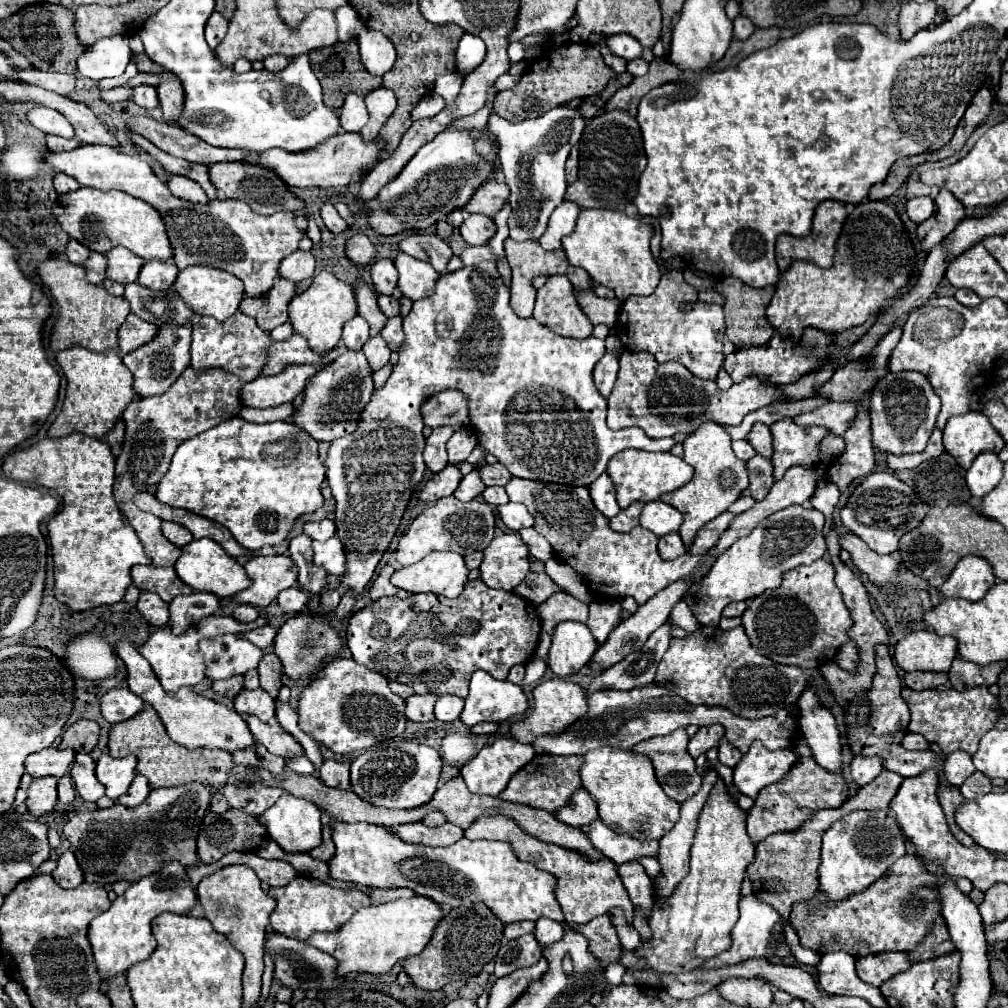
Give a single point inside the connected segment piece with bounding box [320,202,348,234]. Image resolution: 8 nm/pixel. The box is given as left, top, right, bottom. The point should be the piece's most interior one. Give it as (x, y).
(334, 223)

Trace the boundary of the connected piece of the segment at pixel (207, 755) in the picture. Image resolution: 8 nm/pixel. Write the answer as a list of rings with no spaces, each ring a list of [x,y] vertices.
[[[144,704],[144,710],[136,714],[136,718],[128,718],[128,722],[112,724],[108,750],[112,756],[128,756],[134,754],[138,758],[136,770],[148,778],[150,788],[170,788],[178,784],[186,784],[192,780],[208,782],[212,788],[220,788],[226,782],[226,770],[232,766],[232,756],[226,750],[188,750],[186,746],[178,746],[170,740],[164,730],[162,720],[150,704]]]

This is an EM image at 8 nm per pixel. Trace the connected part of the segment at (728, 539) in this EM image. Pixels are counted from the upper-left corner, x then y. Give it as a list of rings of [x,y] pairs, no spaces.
[[[792,466],[792,468],[784,474],[782,480],[776,480],[776,482],[774,482],[774,486],[770,488],[770,492],[768,492],[768,496],[766,496],[764,500],[756,502],[750,510],[746,510],[746,512],[742,512],[742,514],[736,516],[736,520],[732,522],[732,526],[722,534],[720,542],[714,546],[714,550],[712,550],[712,562],[714,562],[716,556],[720,556],[720,552],[724,552],[736,538],[748,534],[758,522],[762,522],[762,520],[768,518],[770,514],[774,514],[774,512],[778,512],[778,510],[782,510],[782,508],[786,508],[786,506],[792,506],[792,504],[806,504],[806,502],[810,500],[810,496],[814,494],[816,484],[818,484],[818,482],[816,482],[816,470],[806,470],[806,468],[802,468],[802,466]]]

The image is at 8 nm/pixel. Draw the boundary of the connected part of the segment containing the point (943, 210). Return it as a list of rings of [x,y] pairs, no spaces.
[[[940,190],[936,196],[936,212],[924,224],[918,226],[918,238],[922,240],[924,250],[930,250],[936,242],[948,236],[962,218],[966,218],[966,208],[958,204],[958,198],[950,190]]]

